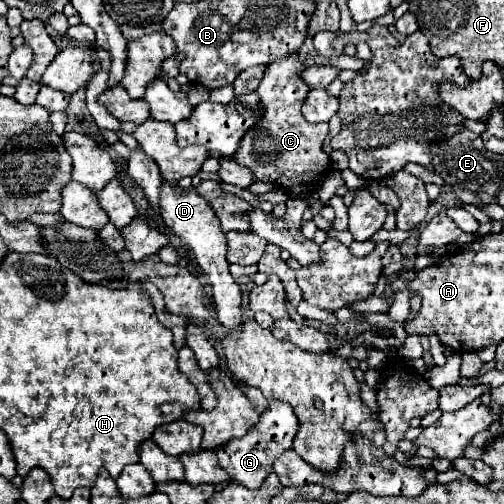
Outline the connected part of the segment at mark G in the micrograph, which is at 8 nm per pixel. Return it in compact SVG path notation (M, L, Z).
M270 401L268 409L262 413L256 429L248 431L242 439L232 439L226 447L218 449L220 467L228 471L228 475L248 489L260 489L264 479L272 473L272 465L280 453L292 449L292 441L298 433L298 417L294 415L292 407L282 401Z

